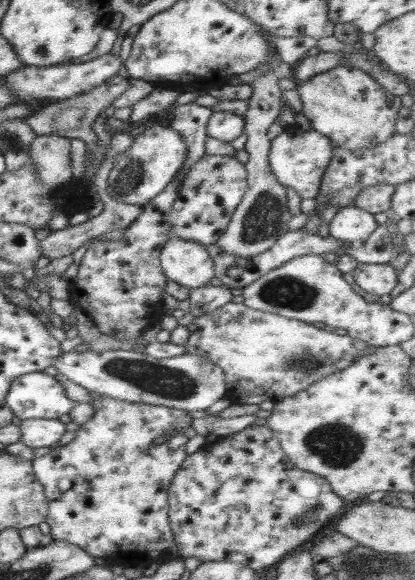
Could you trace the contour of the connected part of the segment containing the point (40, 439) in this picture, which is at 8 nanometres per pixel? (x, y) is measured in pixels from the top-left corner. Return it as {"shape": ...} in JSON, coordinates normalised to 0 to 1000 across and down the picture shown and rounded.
{"shape":[[[65,722],[51,729],[51,760],[75,772],[128,772],[161,743],[159,733],[142,724]]]}

